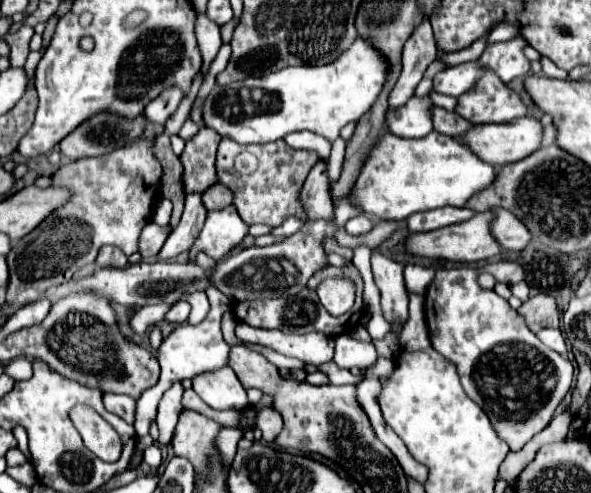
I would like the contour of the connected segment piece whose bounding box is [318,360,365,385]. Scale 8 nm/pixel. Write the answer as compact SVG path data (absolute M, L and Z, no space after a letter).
M333 360L320 365L318 369L328 375L330 384L333 385L357 385L365 378L364 372L361 376L354 376L349 370L339 368Z

